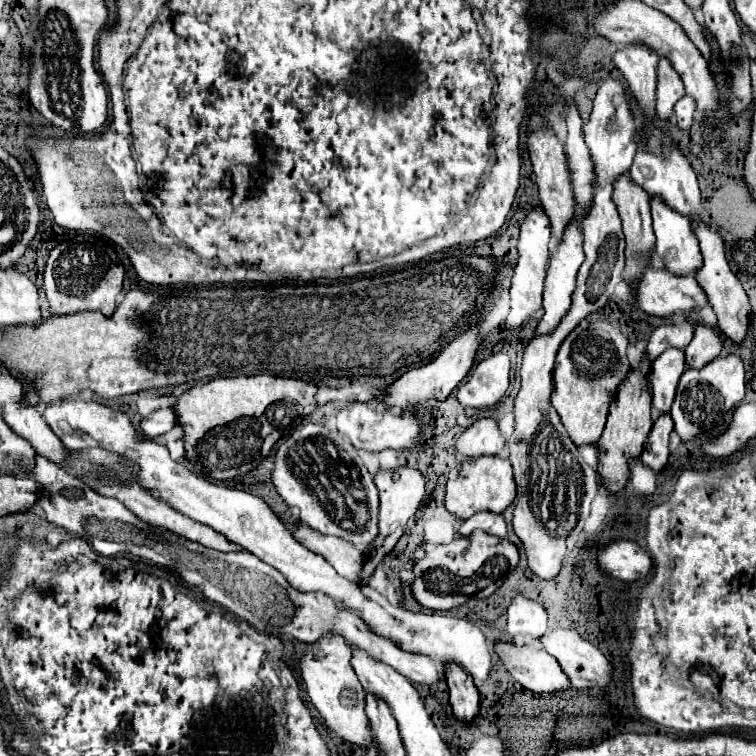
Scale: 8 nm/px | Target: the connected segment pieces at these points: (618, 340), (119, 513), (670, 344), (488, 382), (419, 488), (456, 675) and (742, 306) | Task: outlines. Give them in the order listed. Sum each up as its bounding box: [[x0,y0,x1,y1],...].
[[551,320,629,444],[27,456,441,686],[647,318,695,360],[457,352,509,408],[359,466,425,586],[445,664,479,722],[691,220,751,342]]

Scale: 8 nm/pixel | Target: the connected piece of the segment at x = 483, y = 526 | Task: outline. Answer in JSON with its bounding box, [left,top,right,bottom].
[459,512,507,538]

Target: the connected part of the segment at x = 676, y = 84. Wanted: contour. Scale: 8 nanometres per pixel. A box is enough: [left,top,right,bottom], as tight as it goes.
[657,58,685,118]

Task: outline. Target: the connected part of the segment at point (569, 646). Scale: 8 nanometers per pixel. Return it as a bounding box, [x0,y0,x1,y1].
[539,630,611,688]

